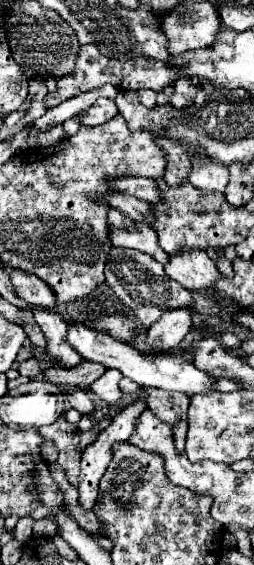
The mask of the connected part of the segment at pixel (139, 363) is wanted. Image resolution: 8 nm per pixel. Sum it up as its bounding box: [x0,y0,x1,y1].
[68,325,214,397]

